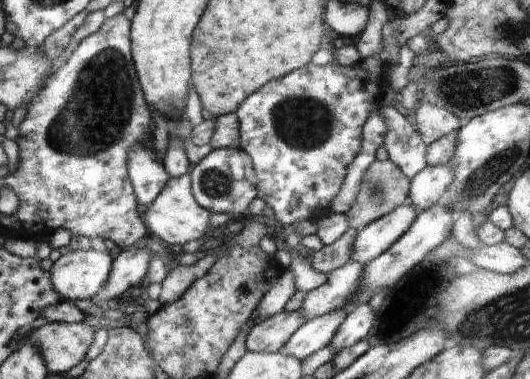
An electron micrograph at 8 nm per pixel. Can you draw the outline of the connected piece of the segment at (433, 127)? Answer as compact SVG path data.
M426 101L416 109L410 119L427 146L447 133L457 131L462 125L462 121L450 113L450 110Z

